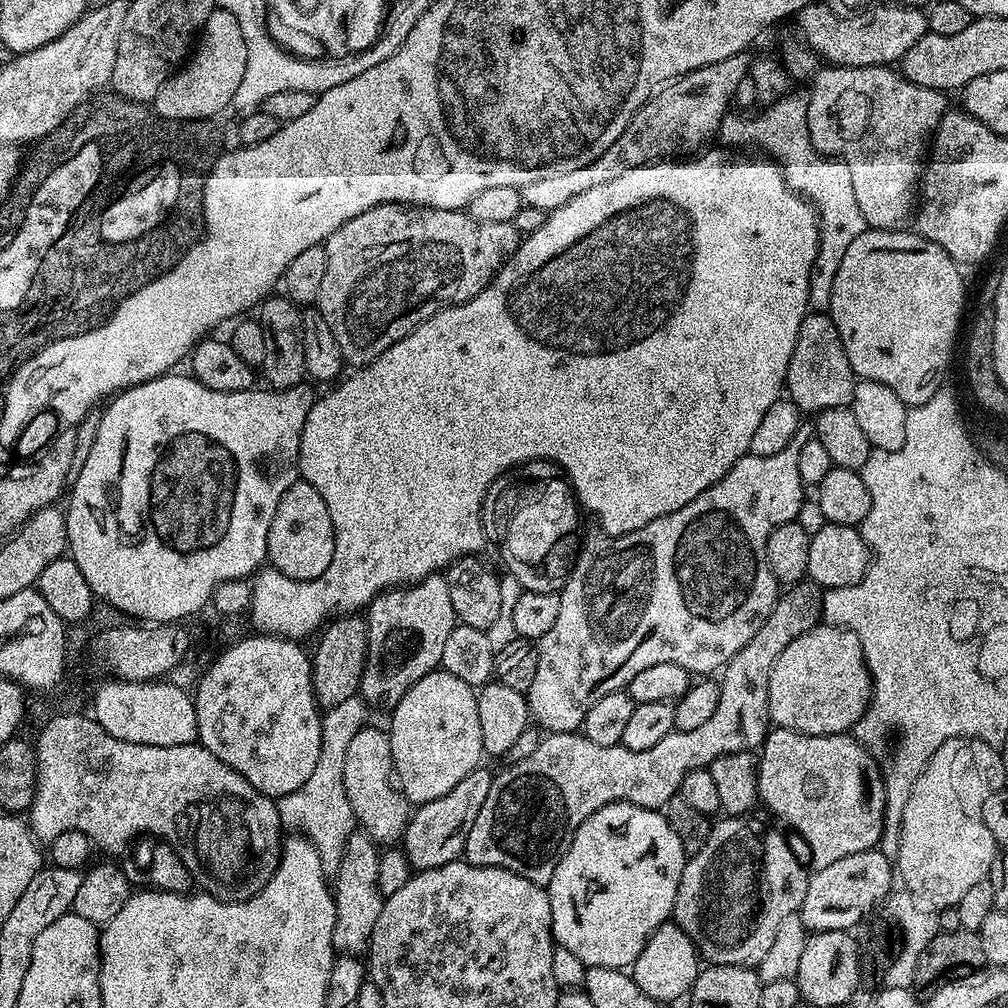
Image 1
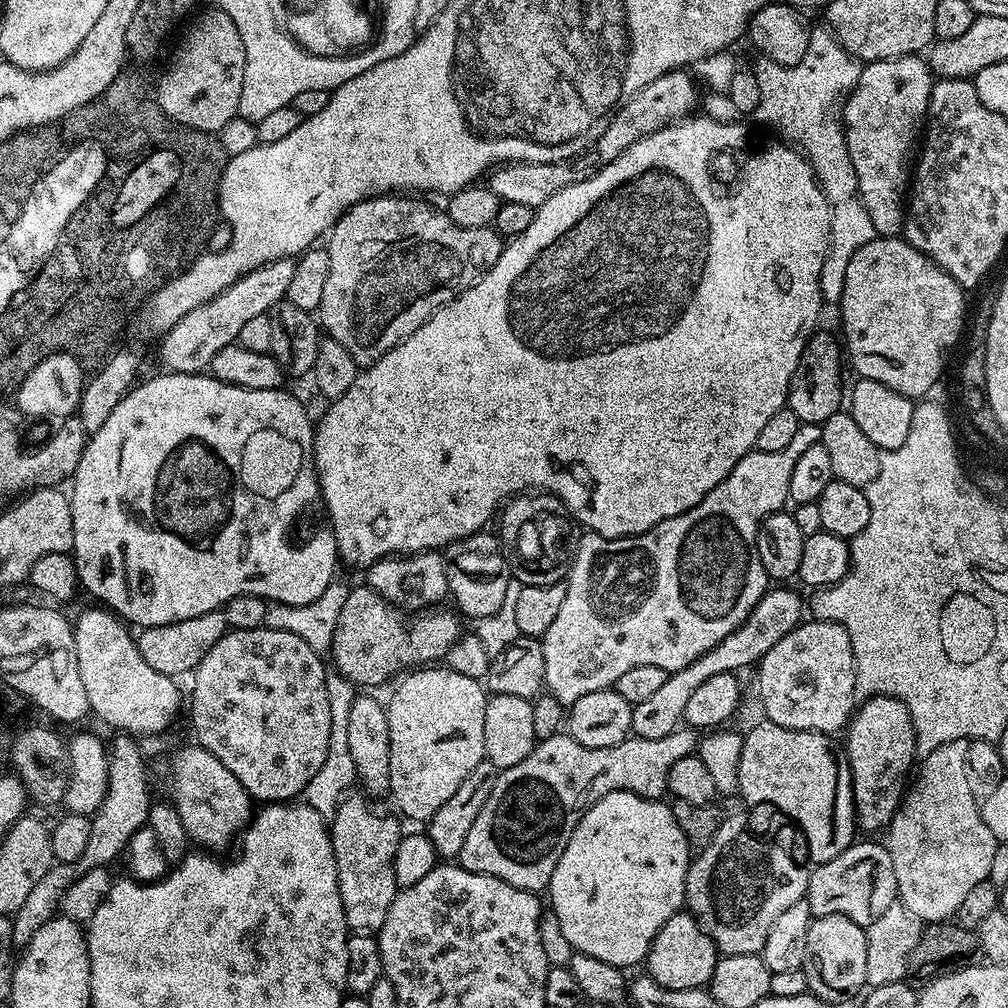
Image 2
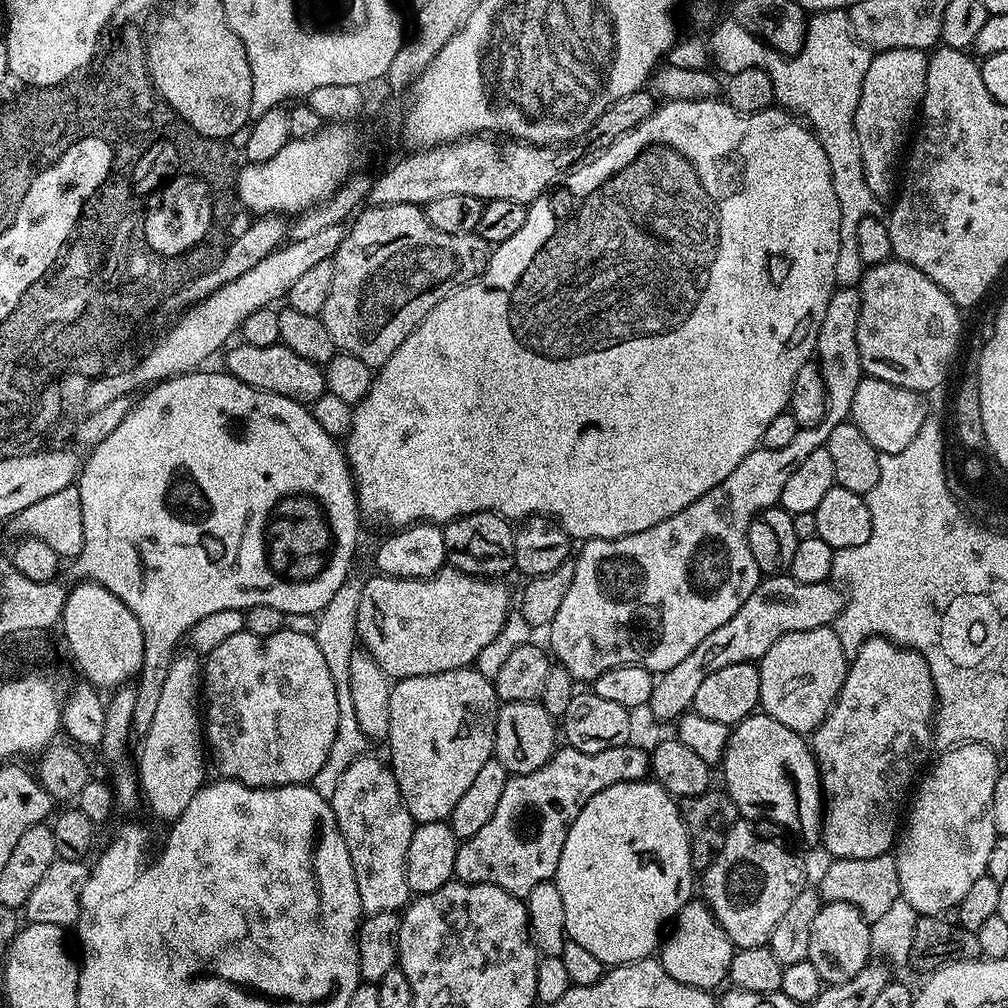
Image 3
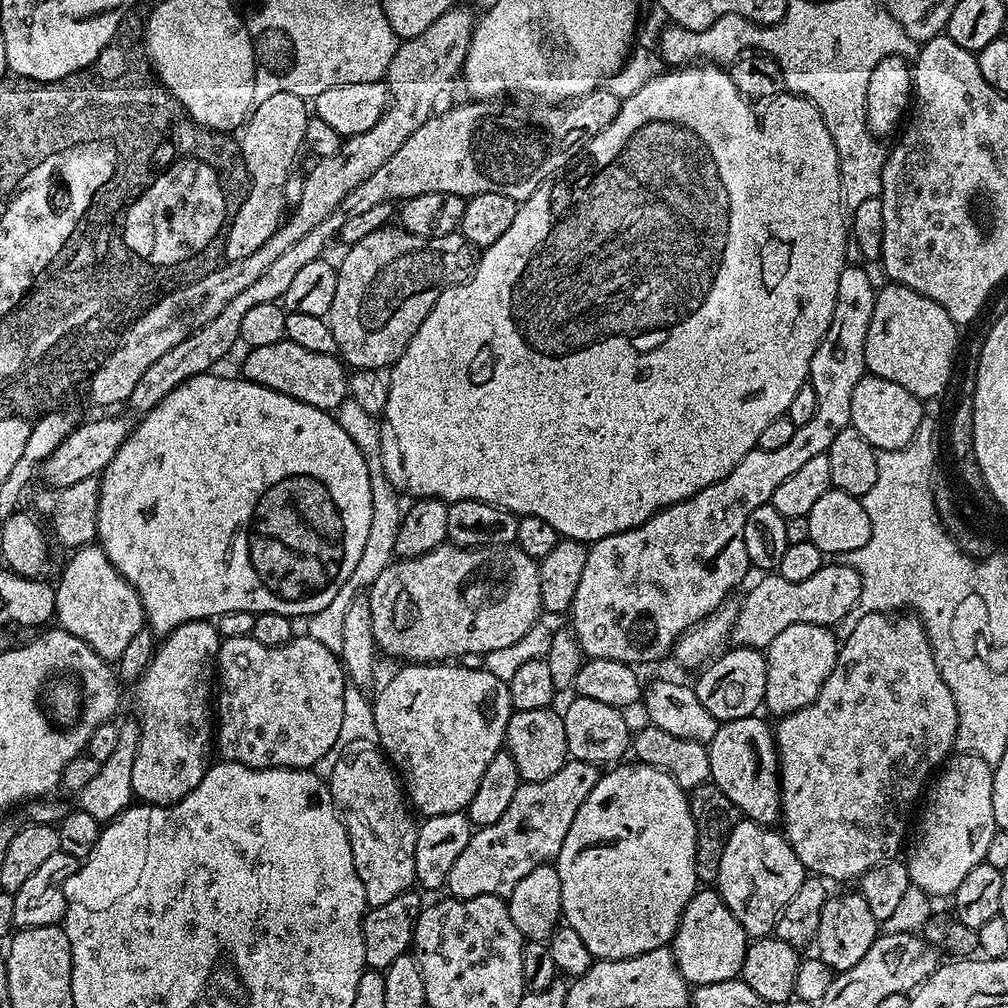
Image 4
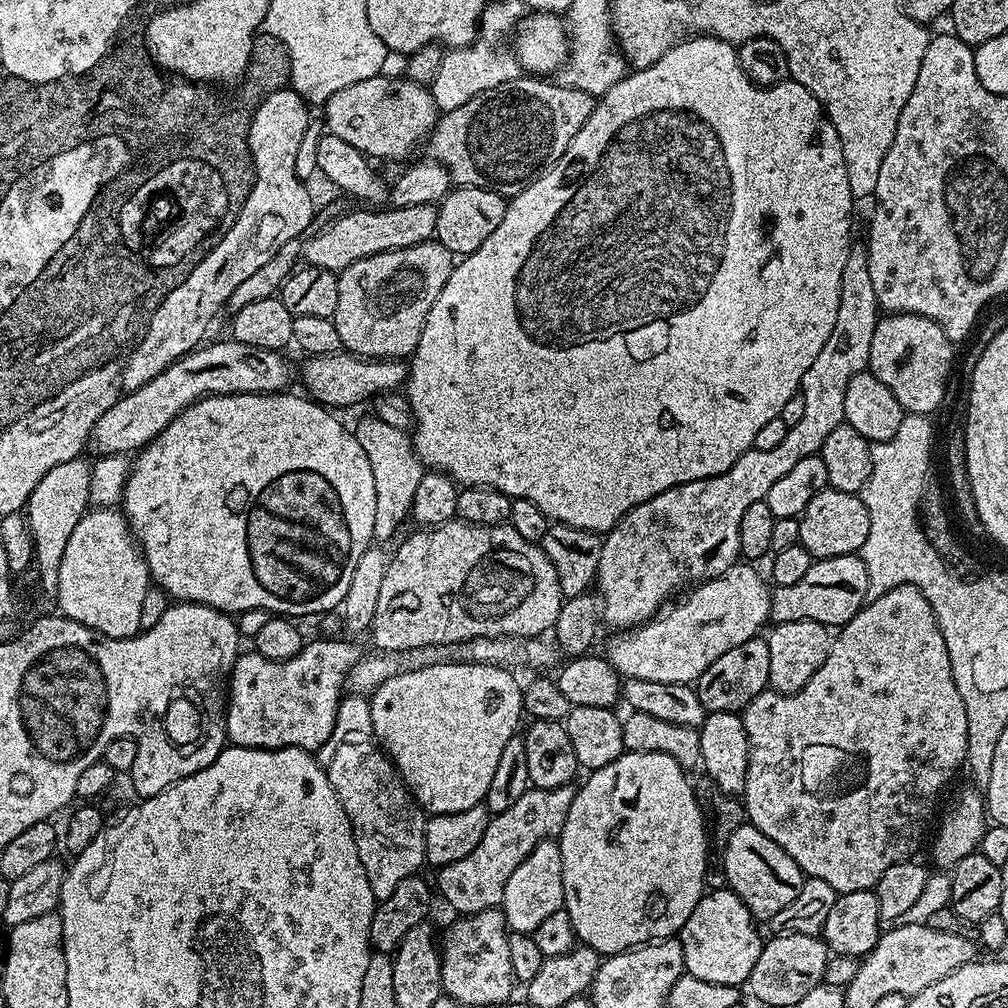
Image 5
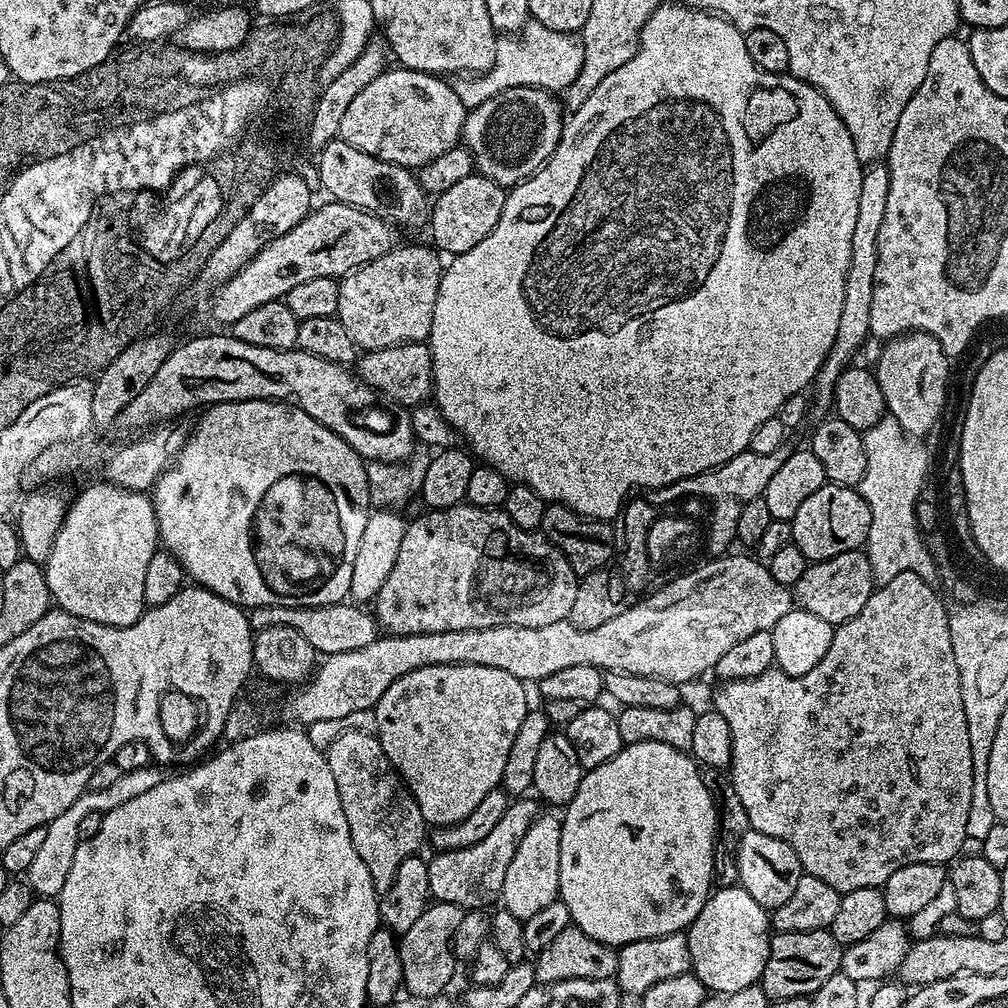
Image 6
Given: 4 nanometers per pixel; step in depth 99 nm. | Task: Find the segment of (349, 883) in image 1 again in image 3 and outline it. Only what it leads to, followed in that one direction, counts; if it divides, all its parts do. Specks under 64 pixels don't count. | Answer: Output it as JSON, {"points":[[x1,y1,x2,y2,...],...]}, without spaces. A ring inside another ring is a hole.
{"points":[[365,754,350,762,330,797,338,830,342,830,346,850,350,850,354,882,358,882,360,910,364,914,399,913,410,900,406,882,406,850,410,850,410,838,417,823,410,810,406,810,391,767,381,760]]}

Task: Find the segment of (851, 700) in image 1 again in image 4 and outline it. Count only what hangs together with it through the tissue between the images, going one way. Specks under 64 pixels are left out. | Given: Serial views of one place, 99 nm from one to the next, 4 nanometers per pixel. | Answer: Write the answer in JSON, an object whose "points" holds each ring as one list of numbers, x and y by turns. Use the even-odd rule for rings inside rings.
{"points":[[822,624,786,626,786,630,782,630,774,642,770,642,766,649,768,669,764,704,773,712,773,717,779,718,802,710,814,702,814,698,818,698,818,690,822,690,826,678,830,678,830,670,834,670,837,651,837,633]]}

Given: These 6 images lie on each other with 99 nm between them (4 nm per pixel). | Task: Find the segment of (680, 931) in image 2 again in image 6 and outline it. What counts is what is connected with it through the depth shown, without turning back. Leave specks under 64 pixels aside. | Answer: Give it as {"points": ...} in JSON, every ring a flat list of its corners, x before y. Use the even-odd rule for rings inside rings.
{"points":[[716,888,702,906,698,918,694,918,686,930,686,935,692,959,690,970,709,993,727,994,759,984,768,957,770,912,758,906,744,888]]}

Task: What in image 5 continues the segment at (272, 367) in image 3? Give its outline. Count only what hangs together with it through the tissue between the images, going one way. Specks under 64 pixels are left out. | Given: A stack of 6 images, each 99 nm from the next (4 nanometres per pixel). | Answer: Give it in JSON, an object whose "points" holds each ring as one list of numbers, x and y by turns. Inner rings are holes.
{"points":[[341,350,329,356,309,356,303,362,303,391,329,410,348,408,351,404,362,403,363,400,371,401,383,392,395,392,408,379,408,364,403,359,365,360,363,356,354,356]]}

